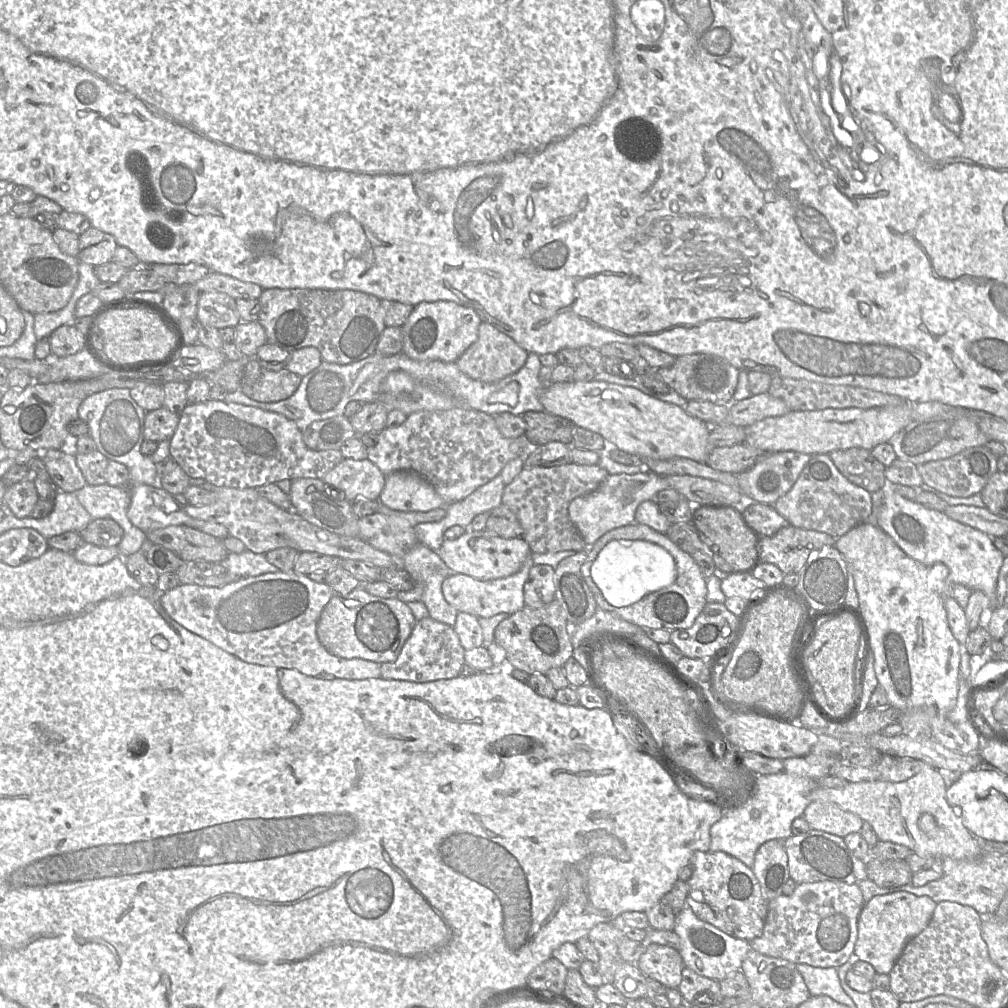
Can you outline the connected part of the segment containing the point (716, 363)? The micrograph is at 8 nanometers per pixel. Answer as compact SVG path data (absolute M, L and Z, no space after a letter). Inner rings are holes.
M700 353L678 356L673 365L659 368L657 372L671 389L688 401L710 401L727 405L732 402L739 376L739 369L725 359Z

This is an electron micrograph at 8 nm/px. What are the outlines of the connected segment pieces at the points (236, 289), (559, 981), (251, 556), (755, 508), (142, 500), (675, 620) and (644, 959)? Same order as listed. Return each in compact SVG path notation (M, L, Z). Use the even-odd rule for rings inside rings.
M210 272L193 284L200 293L205 291L222 292L236 299L259 299L263 288L251 282L244 282L232 276Z
M551 957L531 972L527 982L537 991L564 994L567 972L563 963Z
M247 549L240 554L229 552L228 556L219 563L227 569L227 573L238 577L259 576L280 571L266 559L265 554L254 553Z
M747 501L743 508L746 520L761 538L762 536L772 536L781 528L789 525L773 505Z
M145 484L132 486L127 516L145 533L171 525L185 525L220 539L229 536L228 529L221 523L190 517L184 505L162 487Z
M636 522L608 531L593 545L589 546L587 548L587 559L581 566L581 574L591 590L597 606L600 609L611 612L612 614L616 614L621 619L641 628L666 629L669 631L687 629L694 623L695 619L698 617L707 603L707 579L705 579L702 575L701 570L694 559L689 554L682 551L677 545L675 545L666 534L657 532L644 524ZM612 540L644 540L661 546L674 559L677 571L675 581L667 587L645 595L639 601L629 606L617 608L610 605L605 600L600 589L593 581L590 570L599 552L607 543Z
M649 943L640 956L637 965L639 970L668 988L678 988L685 966L680 953L667 945Z

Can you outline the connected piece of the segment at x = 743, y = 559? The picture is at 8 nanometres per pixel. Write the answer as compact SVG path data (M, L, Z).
M700 507L695 522L731 566L731 572L748 572L756 563L756 541L733 509Z

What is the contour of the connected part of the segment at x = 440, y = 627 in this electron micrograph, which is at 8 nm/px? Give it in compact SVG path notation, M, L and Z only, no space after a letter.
M428 616L416 622L397 660L380 664L381 678L416 683L455 678L465 663L464 652L453 628Z

